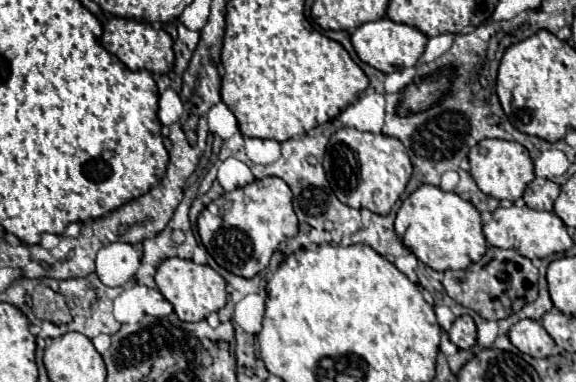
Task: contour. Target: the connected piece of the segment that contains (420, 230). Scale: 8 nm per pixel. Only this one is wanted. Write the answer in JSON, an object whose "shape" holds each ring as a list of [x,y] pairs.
{"shape":[[[421,185],[403,201],[395,219],[395,231],[403,245],[409,247],[421,263],[435,271],[467,269],[487,251],[479,211],[457,193],[447,193],[433,185]]]}

